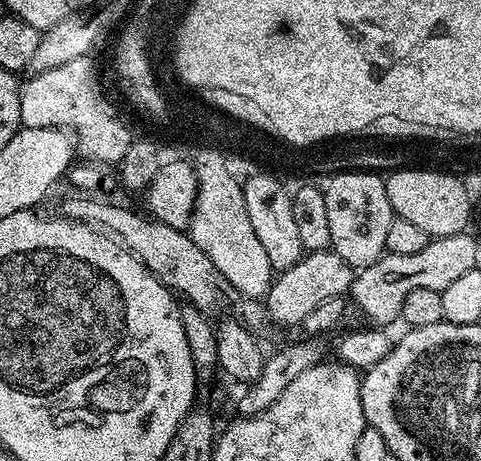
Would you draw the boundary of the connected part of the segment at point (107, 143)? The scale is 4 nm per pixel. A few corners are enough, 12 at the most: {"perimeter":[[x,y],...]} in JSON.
{"perimeter":[[89,56],[20,85],[26,128],[75,131],[86,161],[120,165],[135,133]]}

